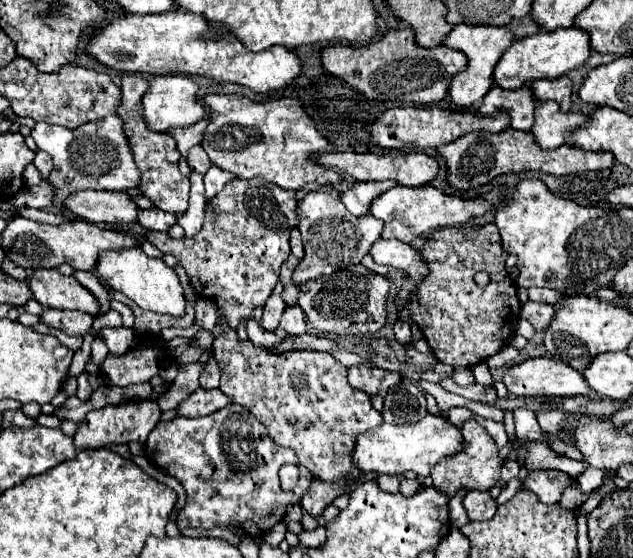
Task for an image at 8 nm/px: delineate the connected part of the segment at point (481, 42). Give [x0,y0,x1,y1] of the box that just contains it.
[444,25,514,107]

